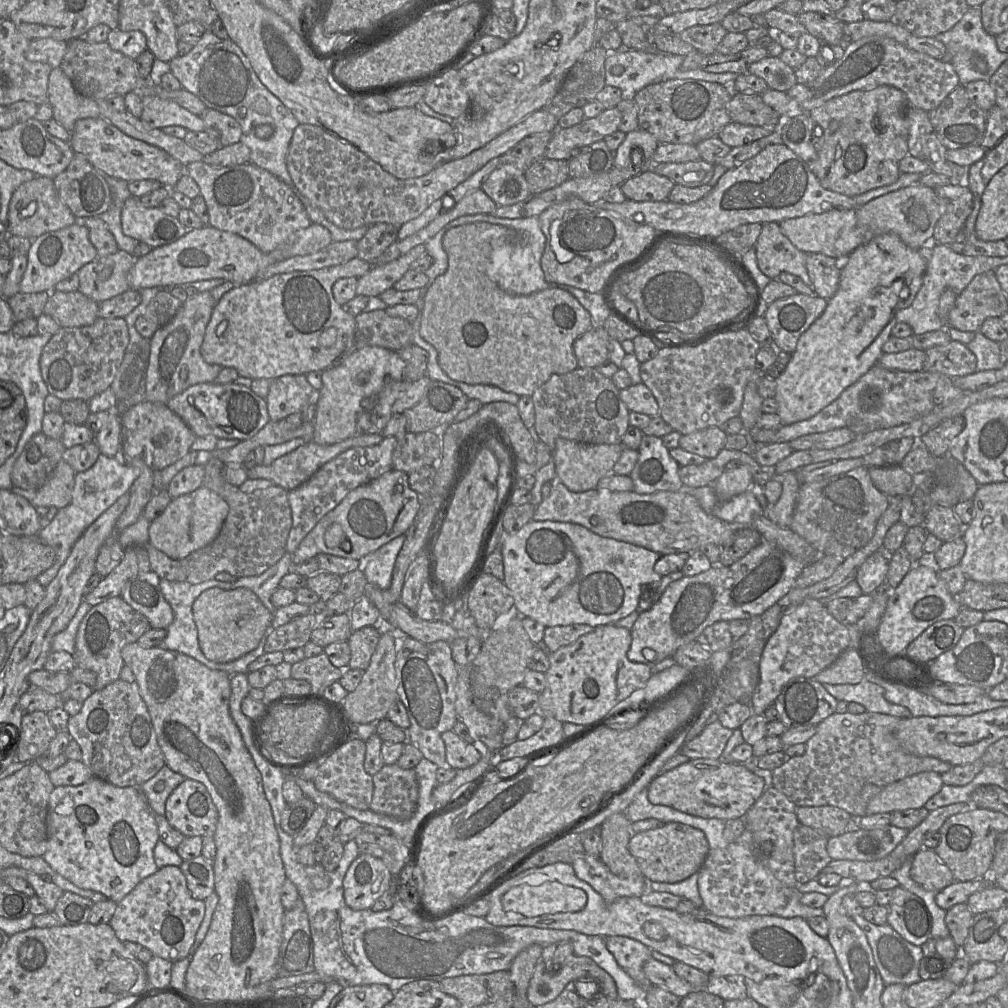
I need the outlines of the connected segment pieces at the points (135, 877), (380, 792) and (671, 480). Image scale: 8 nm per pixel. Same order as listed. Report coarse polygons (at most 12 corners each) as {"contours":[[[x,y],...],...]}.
{"contours":[[[54,787],[43,859],[118,903],[158,870],[140,787]],[[384,765],[369,809],[398,822],[415,814],[414,769]],[[643,435],[630,473],[638,494],[679,491],[662,437]]]}

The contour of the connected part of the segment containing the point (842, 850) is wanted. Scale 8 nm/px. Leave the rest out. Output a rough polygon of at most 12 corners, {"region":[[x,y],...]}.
{"region":[[890,824],[830,837],[832,860],[879,860],[908,832]]}

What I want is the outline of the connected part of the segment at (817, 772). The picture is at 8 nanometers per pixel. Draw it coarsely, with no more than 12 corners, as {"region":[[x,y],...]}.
{"region":[[833,713],[772,771],[797,806],[863,817],[887,785],[953,767],[905,751],[896,716]]}

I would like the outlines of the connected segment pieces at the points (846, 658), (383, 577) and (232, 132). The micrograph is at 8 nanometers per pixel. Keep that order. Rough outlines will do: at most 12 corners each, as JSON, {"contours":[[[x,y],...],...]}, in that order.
{"contours":[[[847,648],[814,679],[821,684],[858,684],[865,667]],[[399,535],[360,560],[368,583],[390,587]],[[208,108],[199,117],[221,147],[240,141],[233,117]]]}

